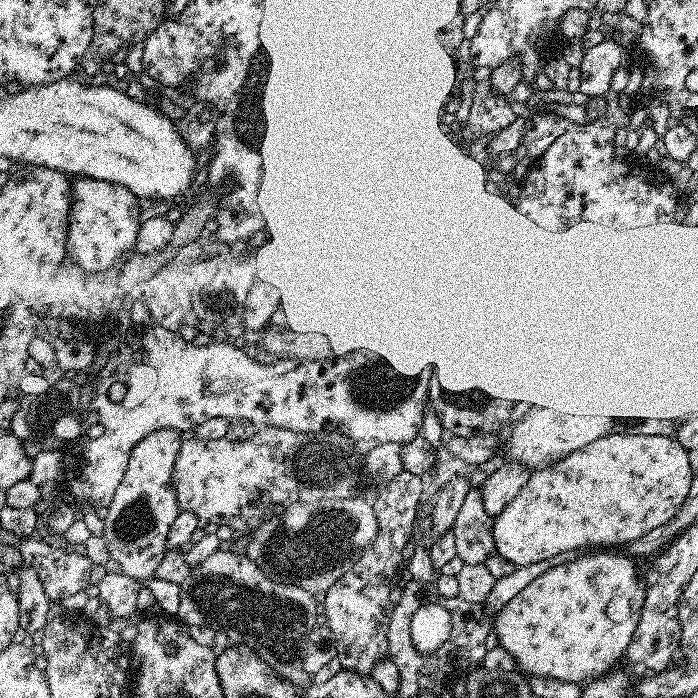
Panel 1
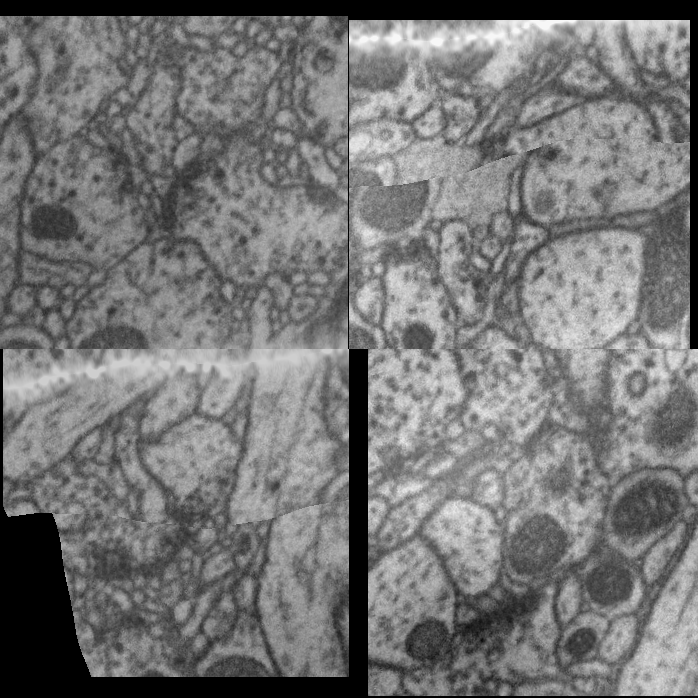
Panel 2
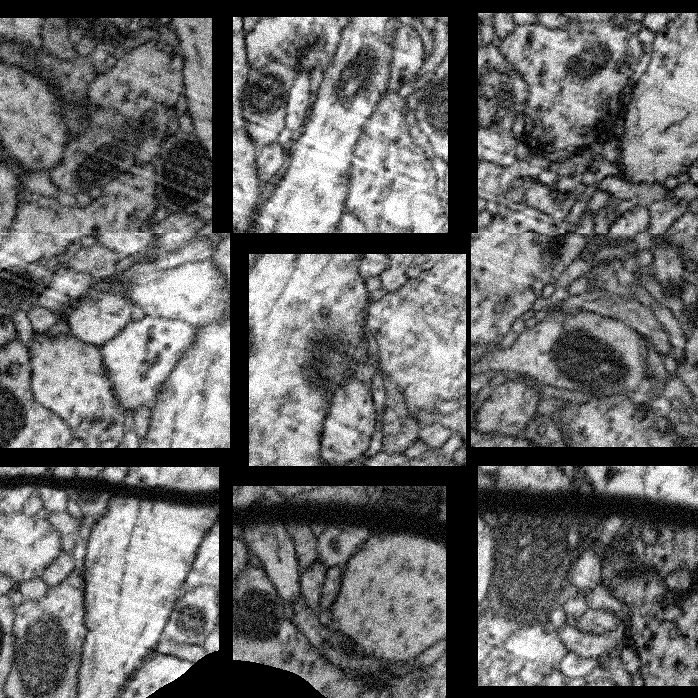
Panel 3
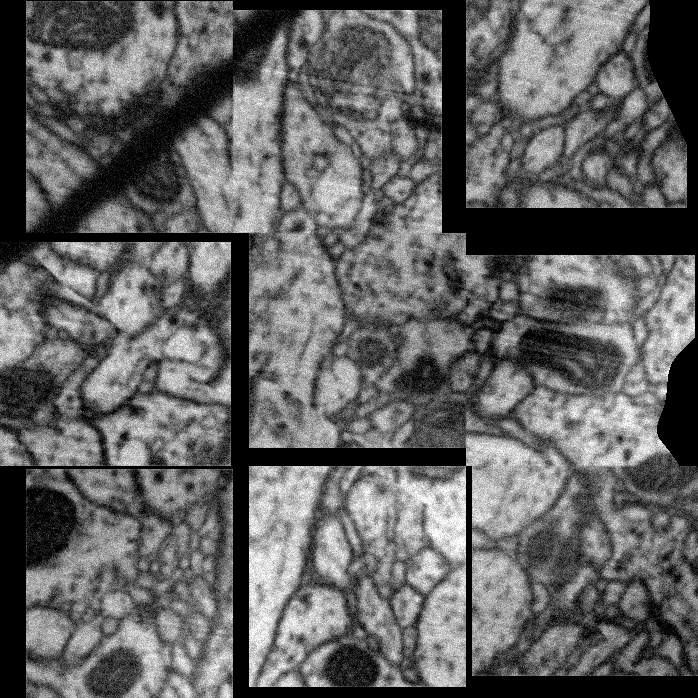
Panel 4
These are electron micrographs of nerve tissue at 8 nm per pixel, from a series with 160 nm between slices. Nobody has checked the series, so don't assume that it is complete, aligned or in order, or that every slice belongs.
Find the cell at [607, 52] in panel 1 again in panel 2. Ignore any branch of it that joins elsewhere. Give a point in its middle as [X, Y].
[218, 93]

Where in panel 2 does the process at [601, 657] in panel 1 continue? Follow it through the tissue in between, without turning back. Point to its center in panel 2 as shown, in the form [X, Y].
[579, 291]

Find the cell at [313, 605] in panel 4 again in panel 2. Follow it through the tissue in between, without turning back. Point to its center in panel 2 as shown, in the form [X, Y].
[369, 299]

